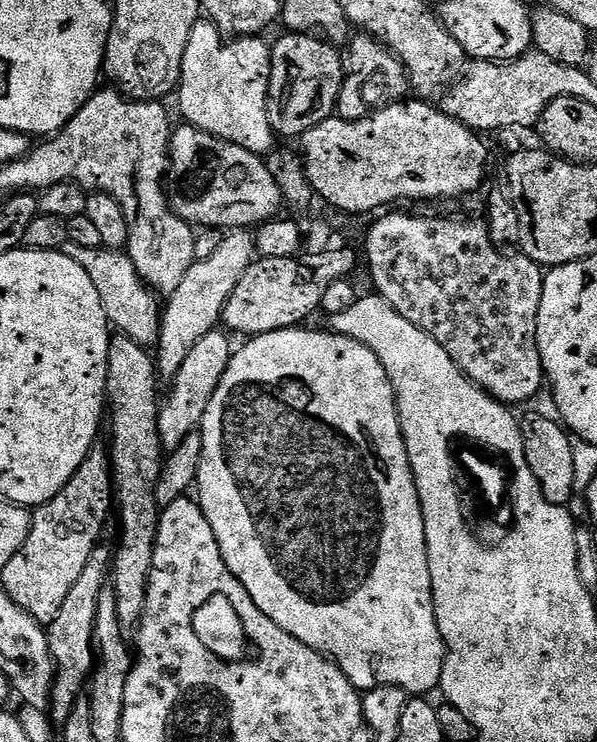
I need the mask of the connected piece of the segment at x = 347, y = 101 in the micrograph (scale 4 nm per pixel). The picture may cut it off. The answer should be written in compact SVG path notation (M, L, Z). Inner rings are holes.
M356 34L351 37L348 49L350 48L350 58L346 60L346 73L342 88L339 92L337 113L344 120L361 120L372 112L377 112L380 108L385 108L391 104L399 104L410 92L410 77L408 69L393 52L389 50L381 40L367 34Z

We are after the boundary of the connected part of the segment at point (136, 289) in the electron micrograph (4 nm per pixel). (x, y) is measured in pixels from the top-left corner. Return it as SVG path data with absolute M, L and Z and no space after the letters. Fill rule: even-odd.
M65 244L63 252L66 258L74 258L86 274L90 274L90 282L94 282L94 290L98 290L98 298L102 298L102 310L106 310L109 325L119 335L134 338L134 342L143 348L151 349L158 342L162 304L154 295L144 279L134 270L134 262L123 251L111 248L87 248L77 244Z

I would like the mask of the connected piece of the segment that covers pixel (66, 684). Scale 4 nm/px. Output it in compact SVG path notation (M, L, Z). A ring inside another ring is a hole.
M97 546L90 554L90 562L86 562L86 570L74 582L66 602L62 602L62 610L58 610L58 618L47 625L46 631L50 642L50 654L56 664L56 677L52 679L52 703L50 713L56 719L56 724L63 726L66 718L70 718L70 710L82 698L83 690L89 683L94 667L94 649L92 635L94 634L94 618L96 617L97 602L105 589L113 561L111 547Z

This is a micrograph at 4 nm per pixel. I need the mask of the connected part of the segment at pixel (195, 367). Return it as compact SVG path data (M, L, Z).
M220 330L206 334L206 337L190 350L189 357L182 362L181 369L170 382L170 397L167 395L163 399L159 412L159 436L167 451L175 449L186 435L199 427L206 406L209 405L209 400L229 364L232 345L230 346L228 339L229 335Z

